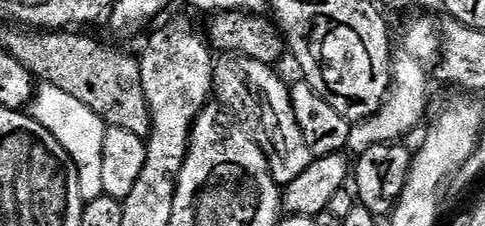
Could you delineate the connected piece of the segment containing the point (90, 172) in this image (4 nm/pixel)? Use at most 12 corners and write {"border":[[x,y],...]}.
{"border":[[53,84],[29,114],[63,146],[86,202],[101,196],[105,123]]}

